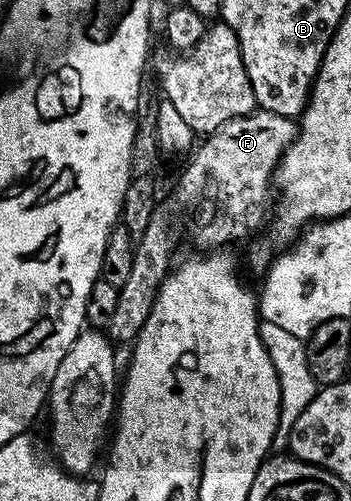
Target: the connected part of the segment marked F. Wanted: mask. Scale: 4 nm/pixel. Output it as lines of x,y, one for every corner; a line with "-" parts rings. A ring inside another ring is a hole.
257,108
246,116
226,120
226,124
207,135
201,141
204,143
200,142
191,151
192,159
185,164
172,195
157,205
145,236
136,244
134,264
126,284
118,287
118,305
106,327
113,343
131,344
138,332
142,332
142,324
146,324
146,316
150,316
150,308
154,308
156,293
173,269
172,257
183,238
201,246
201,251
212,252
227,247
224,246
227,242
246,237
251,230
258,229
263,220
265,223
274,194
276,165
296,138
297,129
293,119
-
216,182
236,182
237,190
232,186
219,186

